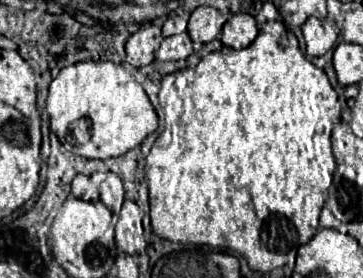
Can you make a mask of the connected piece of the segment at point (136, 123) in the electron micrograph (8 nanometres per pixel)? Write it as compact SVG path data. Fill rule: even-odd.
M80 62L64 66L50 82L46 98L50 128L60 144L82 158L108 160L140 146L156 128L158 118L142 86L112 62Z

